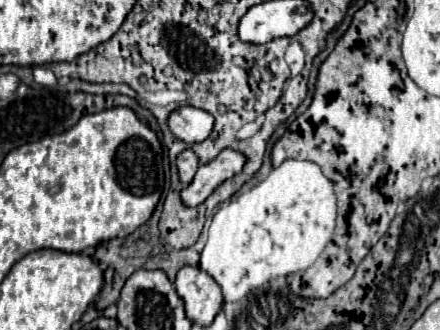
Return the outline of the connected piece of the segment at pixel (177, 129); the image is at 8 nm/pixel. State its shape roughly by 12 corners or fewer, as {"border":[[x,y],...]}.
{"border":[[183,105],[169,115],[171,133],[189,145],[211,135],[211,113]]}

